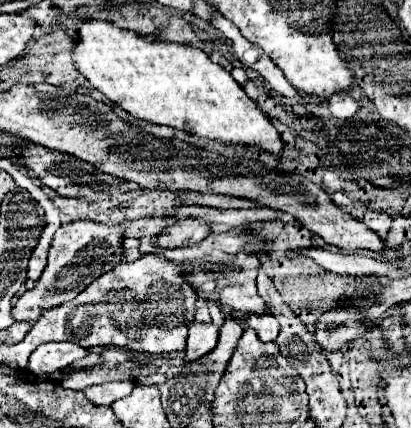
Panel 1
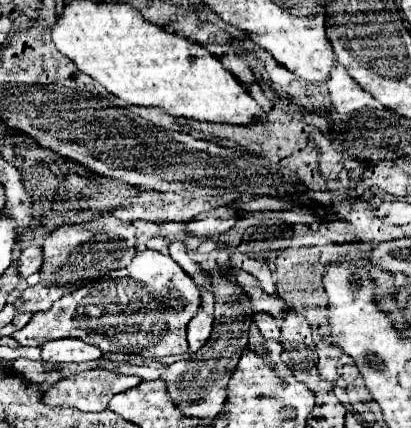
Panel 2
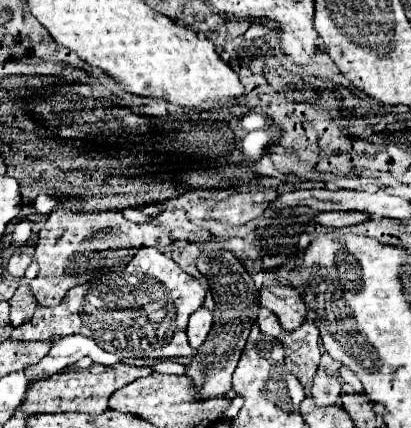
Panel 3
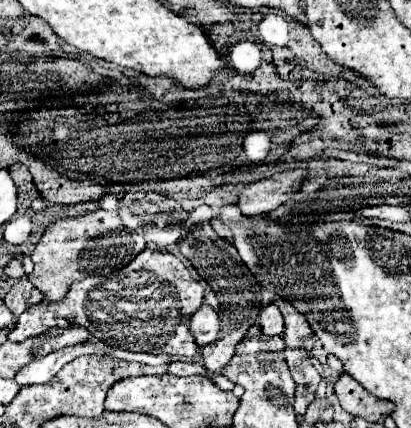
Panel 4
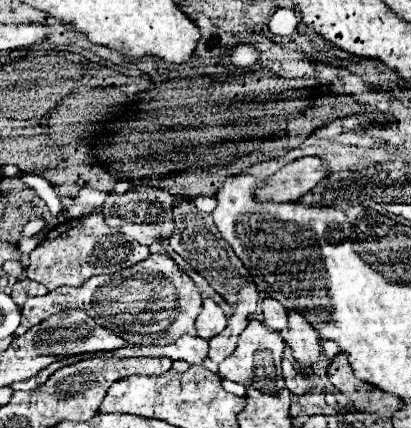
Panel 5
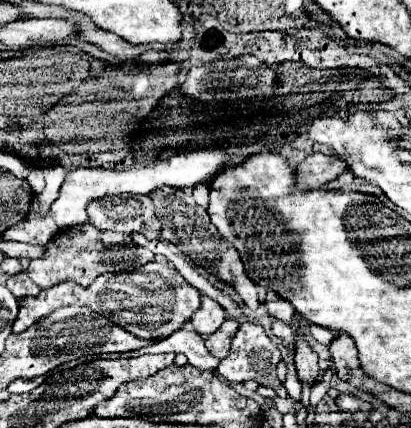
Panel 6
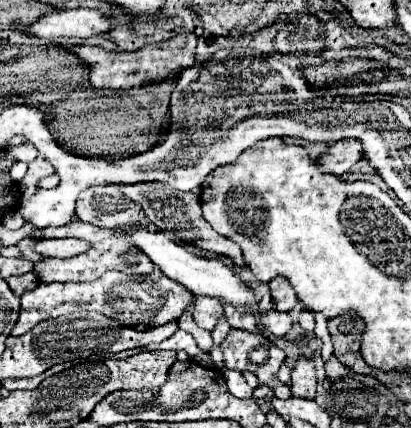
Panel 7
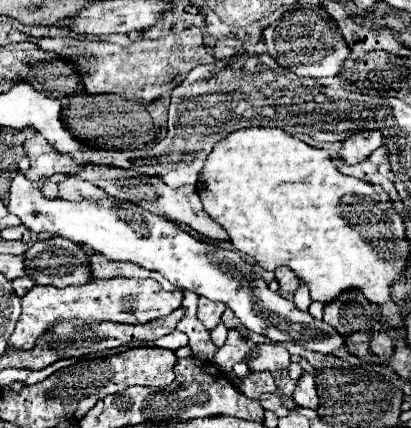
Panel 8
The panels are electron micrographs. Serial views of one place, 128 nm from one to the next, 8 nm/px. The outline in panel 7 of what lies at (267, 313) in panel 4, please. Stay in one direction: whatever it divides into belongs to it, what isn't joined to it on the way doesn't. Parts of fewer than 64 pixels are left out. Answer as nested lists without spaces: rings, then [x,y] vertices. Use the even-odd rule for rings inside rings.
[[[280,278],[272,280],[270,294],[272,294],[272,304],[278,312],[290,312],[298,304],[296,294],[292,292],[292,286],[288,284],[288,280],[280,280]]]

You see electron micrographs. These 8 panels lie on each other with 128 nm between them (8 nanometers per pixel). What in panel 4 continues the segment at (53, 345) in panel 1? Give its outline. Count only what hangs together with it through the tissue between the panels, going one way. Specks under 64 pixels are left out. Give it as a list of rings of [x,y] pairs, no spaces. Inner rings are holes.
[[[86,342],[86,344],[76,344],[76,346],[66,346],[60,348],[40,360],[32,360],[32,364],[26,364],[16,376],[14,380],[20,386],[28,386],[28,384],[44,384],[50,378],[54,378],[58,374],[58,370],[62,366],[66,366],[68,362],[72,362],[74,358],[82,356],[82,354],[96,354],[96,356],[110,356],[110,348],[102,342]]]

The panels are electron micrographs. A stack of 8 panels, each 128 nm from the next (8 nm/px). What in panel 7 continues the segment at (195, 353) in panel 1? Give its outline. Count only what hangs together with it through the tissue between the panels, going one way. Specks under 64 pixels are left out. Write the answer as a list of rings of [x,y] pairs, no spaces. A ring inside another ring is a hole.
[[[198,296],[192,304],[192,316],[196,320],[196,324],[204,330],[212,330],[216,326],[216,322],[224,316],[222,310],[222,302],[216,298],[206,298],[206,296]]]

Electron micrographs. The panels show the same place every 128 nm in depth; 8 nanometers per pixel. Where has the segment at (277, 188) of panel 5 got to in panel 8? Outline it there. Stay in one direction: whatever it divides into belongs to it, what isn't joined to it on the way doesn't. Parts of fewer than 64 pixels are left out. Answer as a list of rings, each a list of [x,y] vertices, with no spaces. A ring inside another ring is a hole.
[[[356,132],[348,136],[338,150],[338,158],[344,160],[346,164],[358,164],[368,158],[370,152],[380,148],[380,132]]]

